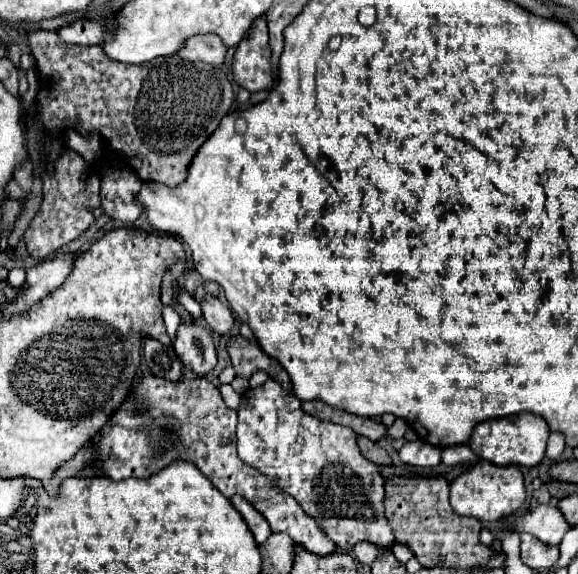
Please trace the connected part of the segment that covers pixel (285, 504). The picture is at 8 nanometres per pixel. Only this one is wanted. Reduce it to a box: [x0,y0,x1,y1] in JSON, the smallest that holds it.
[94,375,336,555]

